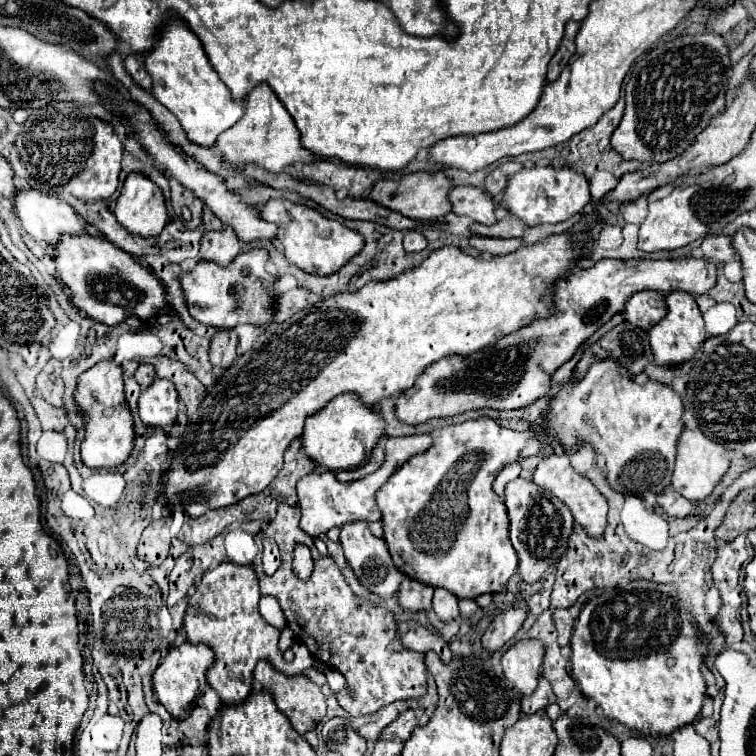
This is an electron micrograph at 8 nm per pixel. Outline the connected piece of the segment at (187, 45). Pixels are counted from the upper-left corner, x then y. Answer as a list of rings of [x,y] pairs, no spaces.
[[[168,20],[154,48],[146,54],[146,70],[154,80],[152,94],[164,104],[182,124],[188,140],[202,148],[212,148],[218,136],[234,126],[244,116],[244,106],[230,100],[228,88],[218,78],[218,72],[208,62],[200,40],[178,20]]]

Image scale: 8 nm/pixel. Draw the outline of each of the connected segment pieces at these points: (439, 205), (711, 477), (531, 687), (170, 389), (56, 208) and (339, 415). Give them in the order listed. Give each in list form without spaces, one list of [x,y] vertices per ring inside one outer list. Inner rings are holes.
[[[410,172],[402,174],[402,178],[378,180],[370,198],[390,210],[396,210],[412,220],[430,220],[436,222],[452,212],[452,202],[448,200],[448,192],[452,188],[452,180],[444,172]]]
[[[684,430],[682,440],[678,444],[678,460],[672,474],[672,488],[692,502],[706,500],[720,484],[728,468],[730,468],[730,456],[724,446],[714,444],[710,438],[704,438],[702,430]]]
[[[520,640],[504,652],[502,656],[504,676],[522,694],[532,694],[536,690],[544,652],[546,652],[544,644],[538,640]]]
[[[156,378],[138,398],[138,414],[146,426],[158,426],[168,432],[178,412],[180,400],[170,380]]]
[[[18,188],[14,196],[14,212],[20,218],[22,228],[42,244],[52,244],[58,234],[86,232],[82,218],[70,204],[46,196],[40,190]]]
[[[342,394],[330,400],[322,410],[318,410],[306,420],[300,442],[306,456],[310,456],[316,464],[328,470],[350,470],[364,464],[366,456],[370,454],[370,448],[374,448],[382,434],[384,434],[382,416],[376,410],[364,406],[356,396]]]

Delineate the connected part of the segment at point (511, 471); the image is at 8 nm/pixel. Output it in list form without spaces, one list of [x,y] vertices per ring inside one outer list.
[[[510,462],[510,464],[506,464],[506,466],[498,472],[498,476],[496,476],[496,480],[494,480],[494,492],[496,492],[498,496],[502,496],[504,486],[506,486],[510,480],[518,478],[518,476],[520,476],[520,470],[522,470],[520,462]]]

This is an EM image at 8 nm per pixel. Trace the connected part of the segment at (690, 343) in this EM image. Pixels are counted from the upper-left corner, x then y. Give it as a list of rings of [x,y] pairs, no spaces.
[[[680,290],[670,292],[666,296],[666,304],[668,304],[668,314],[664,316],[664,320],[660,324],[656,324],[648,332],[648,338],[650,338],[650,348],[652,348],[652,356],[654,356],[656,366],[678,366],[678,364],[692,360],[700,342],[704,340],[702,314],[698,310],[694,296],[688,292],[680,292]]]

